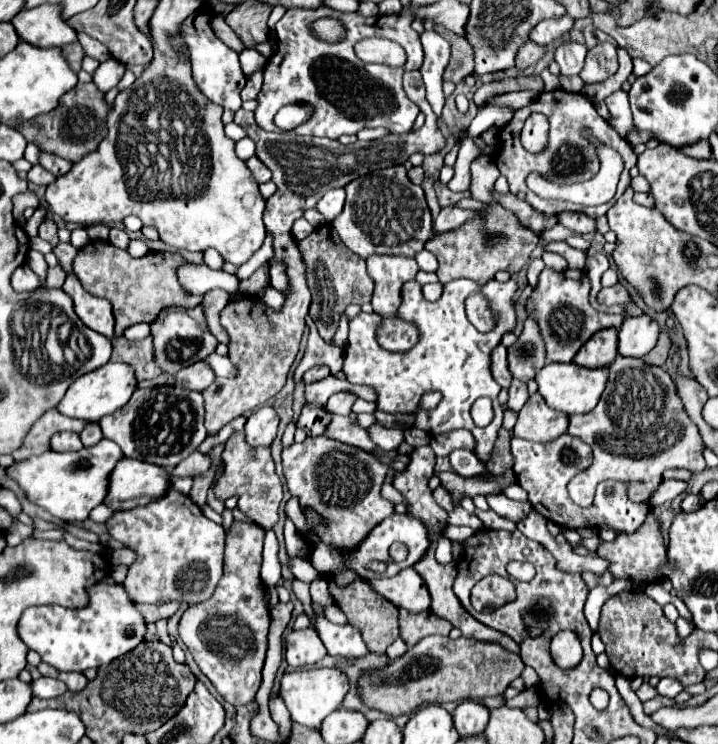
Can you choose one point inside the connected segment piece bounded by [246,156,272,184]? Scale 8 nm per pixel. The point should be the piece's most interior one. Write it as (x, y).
(261, 174)

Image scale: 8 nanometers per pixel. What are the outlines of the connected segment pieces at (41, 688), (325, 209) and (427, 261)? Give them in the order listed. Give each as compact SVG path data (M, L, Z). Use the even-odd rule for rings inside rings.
M38 678L32 680L32 692L38 698L58 698L66 692L66 684L54 678Z
M344 188L338 190L330 190L316 206L316 210L326 218L326 222L332 222L344 208Z
M422 250L416 254L416 262L420 266L420 270L424 272L436 272L438 270L438 260L434 258L434 254L430 254L428 250Z

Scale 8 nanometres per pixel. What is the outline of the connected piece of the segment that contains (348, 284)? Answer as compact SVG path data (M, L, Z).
M330 224L318 226L308 238L298 242L298 248L302 250L302 258L306 262L306 282L312 294L310 316L318 328L318 334L324 340L332 340L346 306L352 302L370 302L374 282L366 272L366 262L344 246L344 242L338 238L338 232Z

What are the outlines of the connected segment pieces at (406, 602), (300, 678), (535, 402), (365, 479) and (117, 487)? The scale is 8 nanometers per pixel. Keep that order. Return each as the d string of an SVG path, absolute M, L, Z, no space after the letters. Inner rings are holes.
M406 568L394 578L370 580L370 586L398 608L406 608L410 612L422 612L430 608L430 594L426 582L414 568Z
M310 668L286 672L280 686L280 694L286 702L286 708L290 710L292 720L308 728L320 728L322 720L342 706L342 700L348 694L348 690L348 676L338 668Z
M536 392L528 398L524 408L518 412L518 422L514 426L514 436L532 442L550 442L566 432L568 414L552 410L546 400Z
M308 436L304 442L284 448L281 458L290 496L300 500L302 510L312 508L328 524L327 529L324 526L314 526L314 532L316 536L320 536L322 542L350 550L358 546L380 520L394 514L394 504L380 494L382 482L392 464L380 462L370 452L358 450L356 446L346 446L342 442L334 442L326 436Z
M122 458L110 474L104 504L114 510L132 510L166 496L170 488L168 472L134 458Z

